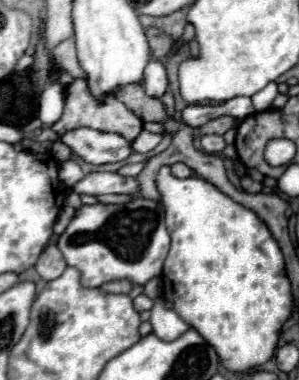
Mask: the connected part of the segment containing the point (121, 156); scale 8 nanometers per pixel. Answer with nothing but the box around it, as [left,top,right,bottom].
[60,128,132,164]

